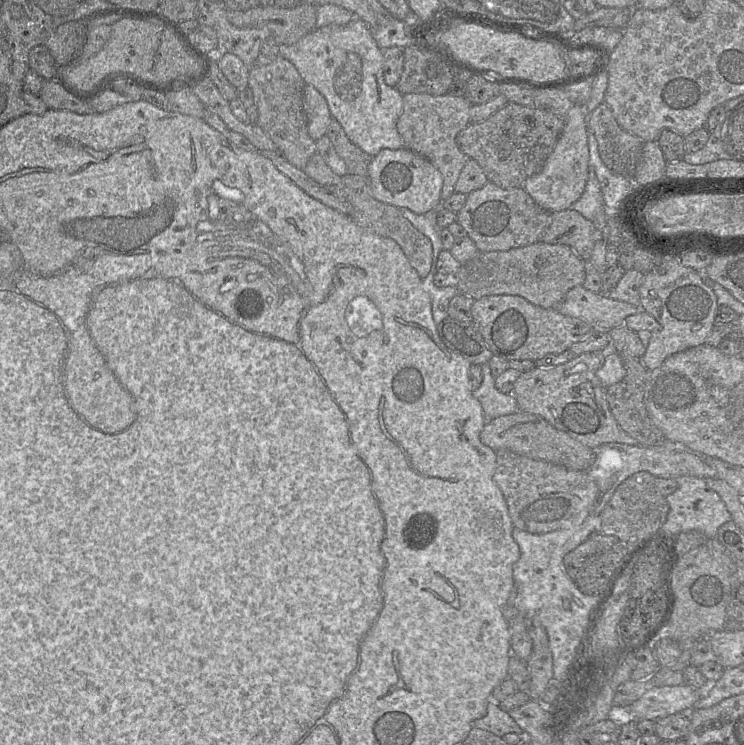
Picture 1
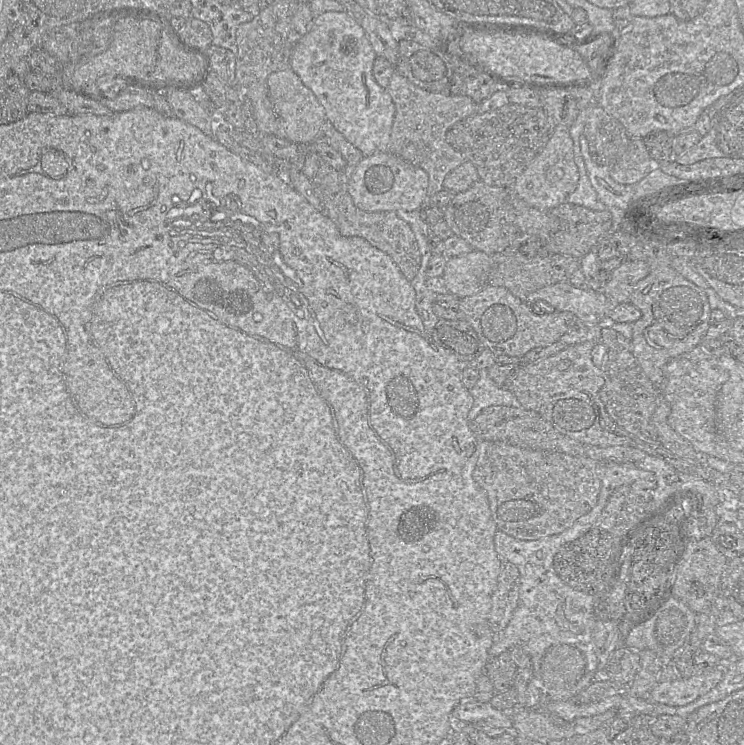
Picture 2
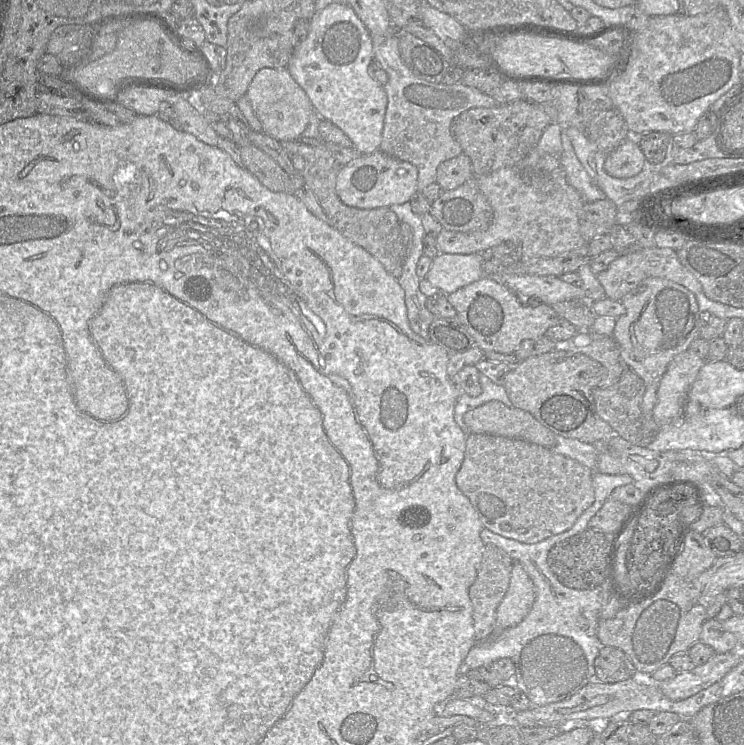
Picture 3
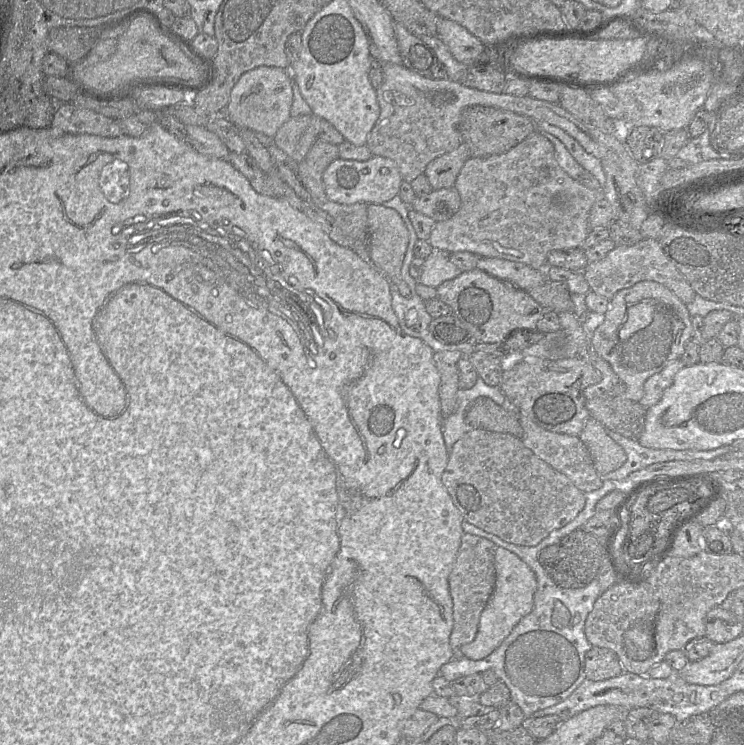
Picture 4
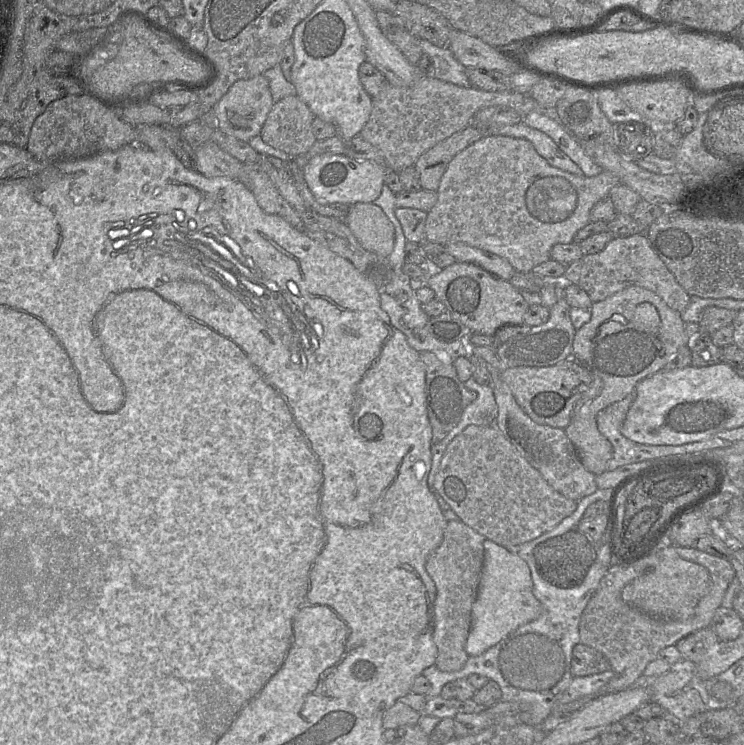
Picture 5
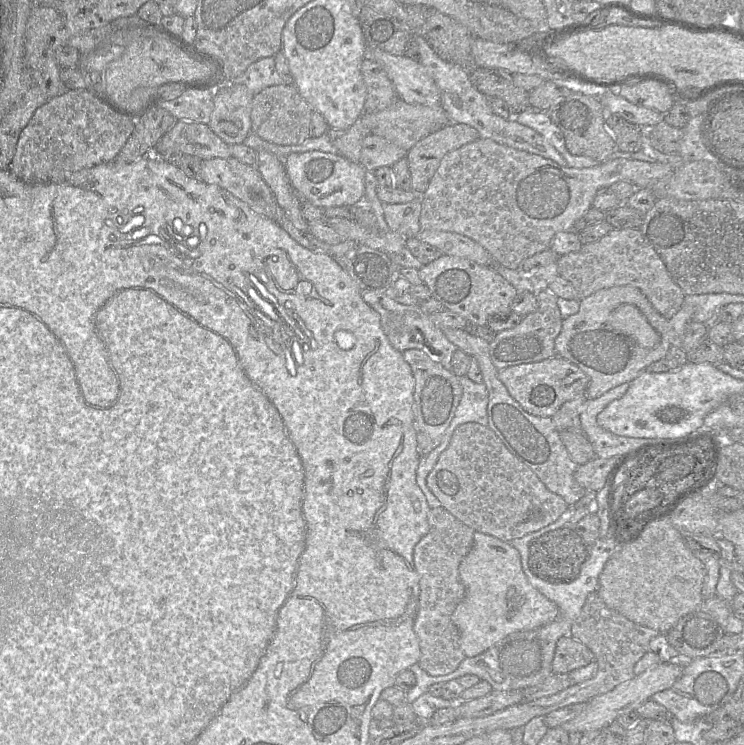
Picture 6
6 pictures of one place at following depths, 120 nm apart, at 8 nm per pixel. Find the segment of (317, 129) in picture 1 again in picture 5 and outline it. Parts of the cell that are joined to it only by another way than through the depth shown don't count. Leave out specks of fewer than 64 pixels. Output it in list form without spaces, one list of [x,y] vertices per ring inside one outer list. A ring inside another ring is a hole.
[[[264,75],[238,80],[212,109],[216,116],[216,127],[227,135],[248,142],[252,137],[260,135],[273,104],[269,81]]]

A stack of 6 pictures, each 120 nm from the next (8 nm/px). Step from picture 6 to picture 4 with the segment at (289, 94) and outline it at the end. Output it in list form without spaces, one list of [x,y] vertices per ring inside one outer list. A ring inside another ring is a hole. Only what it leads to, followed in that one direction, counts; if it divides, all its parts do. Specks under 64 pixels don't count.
[[[314,114],[291,116],[273,137],[273,143],[299,163],[318,139],[319,118]]]

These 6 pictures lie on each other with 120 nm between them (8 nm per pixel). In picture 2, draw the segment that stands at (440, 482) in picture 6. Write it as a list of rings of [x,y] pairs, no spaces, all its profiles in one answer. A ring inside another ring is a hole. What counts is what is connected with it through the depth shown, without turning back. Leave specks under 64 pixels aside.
[[[479,441],[477,449],[473,479],[487,495],[497,529],[509,536],[530,541],[559,534],[597,504],[601,481],[597,475],[597,461],[588,456],[534,450],[501,441]]]

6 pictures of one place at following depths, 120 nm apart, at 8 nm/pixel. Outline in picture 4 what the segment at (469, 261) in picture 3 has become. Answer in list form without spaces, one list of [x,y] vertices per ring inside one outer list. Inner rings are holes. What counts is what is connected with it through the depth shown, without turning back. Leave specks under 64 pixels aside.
[[[433,250],[423,264],[419,283],[437,288],[443,282],[456,278],[462,271],[449,259],[450,252]]]

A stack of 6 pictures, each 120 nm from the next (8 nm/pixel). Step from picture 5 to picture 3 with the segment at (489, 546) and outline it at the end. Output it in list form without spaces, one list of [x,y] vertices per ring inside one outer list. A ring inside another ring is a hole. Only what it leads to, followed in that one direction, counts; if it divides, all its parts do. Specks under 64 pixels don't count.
[[[514,562],[509,588],[497,608],[495,629],[490,639],[519,624],[530,611],[535,599],[534,585],[523,569]]]

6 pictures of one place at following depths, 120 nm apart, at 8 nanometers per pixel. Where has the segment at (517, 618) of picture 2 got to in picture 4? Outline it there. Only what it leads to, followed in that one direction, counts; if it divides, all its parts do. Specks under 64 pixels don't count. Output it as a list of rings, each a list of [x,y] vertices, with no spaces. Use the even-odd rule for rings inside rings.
[[[603,480],[601,488],[585,493],[586,503],[582,511],[565,526],[553,530],[535,546],[520,546],[508,543],[498,536],[463,520],[465,533],[491,540],[496,546],[507,549],[521,558],[534,572],[537,590],[534,594],[532,611],[524,616],[503,640],[500,646],[487,657],[472,660],[466,657],[454,657],[441,666],[439,675],[453,682],[461,677],[492,671],[510,692],[510,701],[516,704],[524,714],[531,717],[534,713],[556,705],[565,700],[586,679],[584,672],[585,655],[592,647],[585,632],[585,620],[593,609],[594,603],[601,595],[597,577],[583,588],[563,588],[555,585],[538,566],[538,554],[545,547],[556,543],[585,523],[596,513],[597,502],[616,489],[627,487],[627,482]]]

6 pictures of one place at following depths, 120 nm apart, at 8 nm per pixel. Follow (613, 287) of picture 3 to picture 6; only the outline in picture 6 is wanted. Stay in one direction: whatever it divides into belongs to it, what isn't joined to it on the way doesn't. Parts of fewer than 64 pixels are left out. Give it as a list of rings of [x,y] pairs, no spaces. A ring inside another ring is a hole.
[[[613,229],[596,242],[582,245],[580,250],[557,258],[559,276],[569,281],[577,292],[577,300],[615,286],[638,288],[654,309],[670,319],[682,307],[685,294],[673,281],[664,262],[644,239],[640,229]]]

